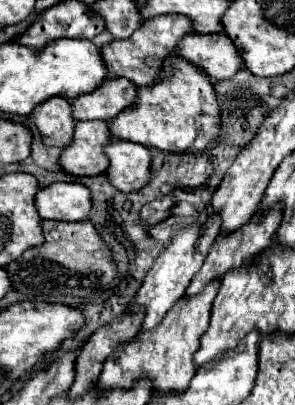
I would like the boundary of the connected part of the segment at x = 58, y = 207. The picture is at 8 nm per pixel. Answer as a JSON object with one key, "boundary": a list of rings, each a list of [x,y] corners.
{"boundary":[[[54,182],[36,194],[36,210],[46,220],[80,222],[88,218],[90,206],[90,190],[78,182]]]}

